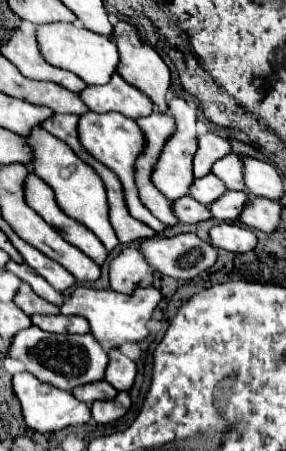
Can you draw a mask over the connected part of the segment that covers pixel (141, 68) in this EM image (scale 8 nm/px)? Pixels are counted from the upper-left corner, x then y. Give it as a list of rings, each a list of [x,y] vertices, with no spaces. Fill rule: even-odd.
[[[118,19],[112,25],[110,41],[118,47],[118,55],[120,55],[120,63],[118,63],[116,71],[130,85],[134,85],[140,91],[144,91],[154,101],[154,105],[158,105],[160,111],[166,113],[166,93],[168,93],[168,87],[170,87],[170,69],[166,67],[166,63],[162,61],[162,57],[140,39],[140,35],[138,35],[138,31],[136,31],[136,27],[132,23],[122,21],[122,19]]]

